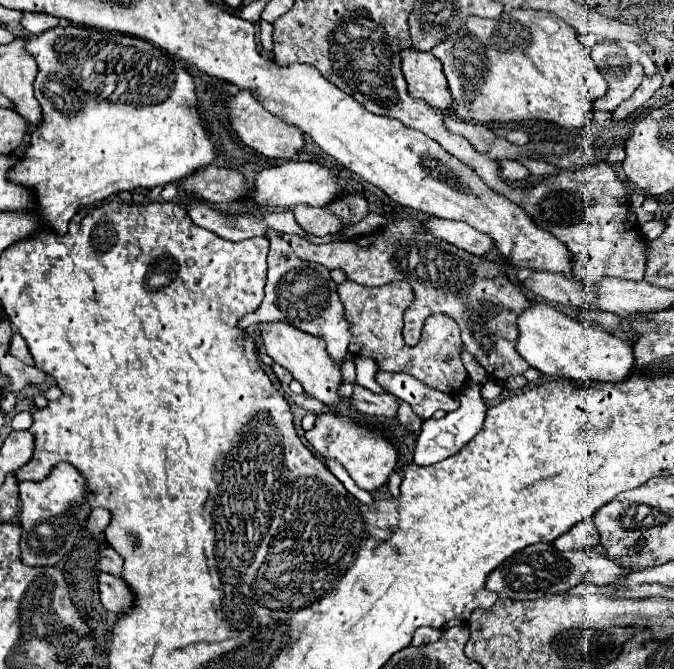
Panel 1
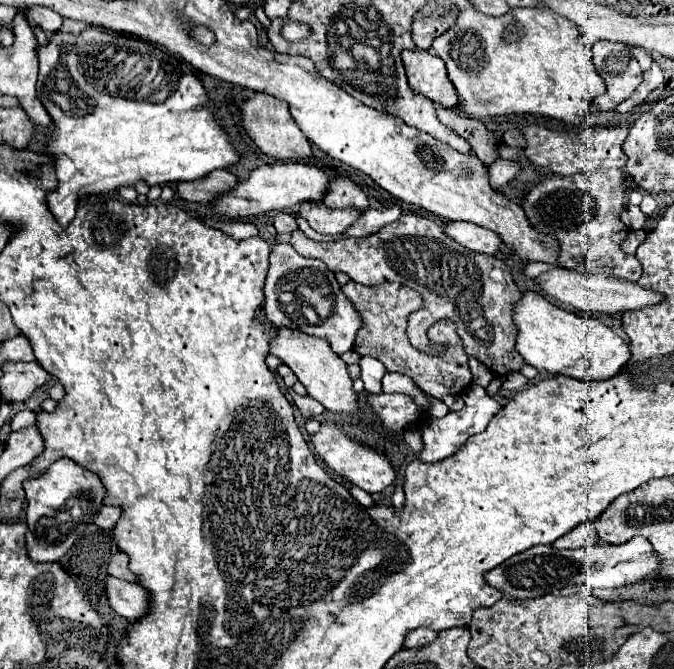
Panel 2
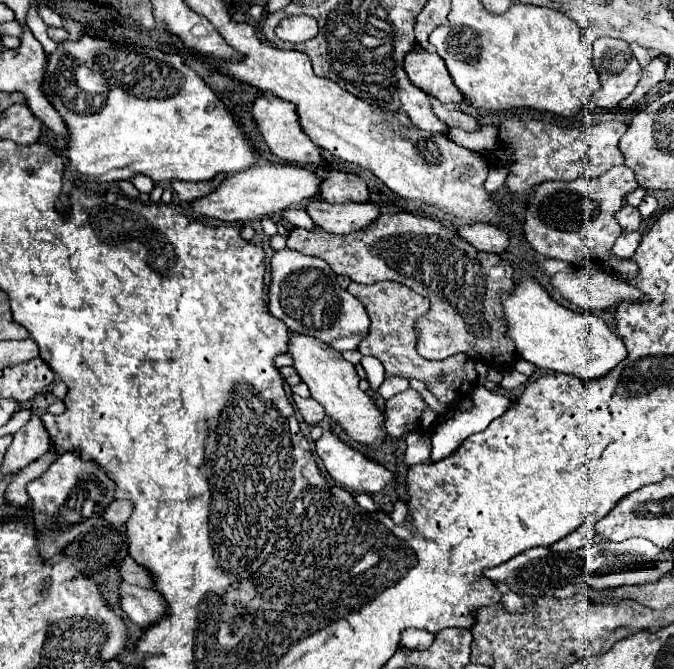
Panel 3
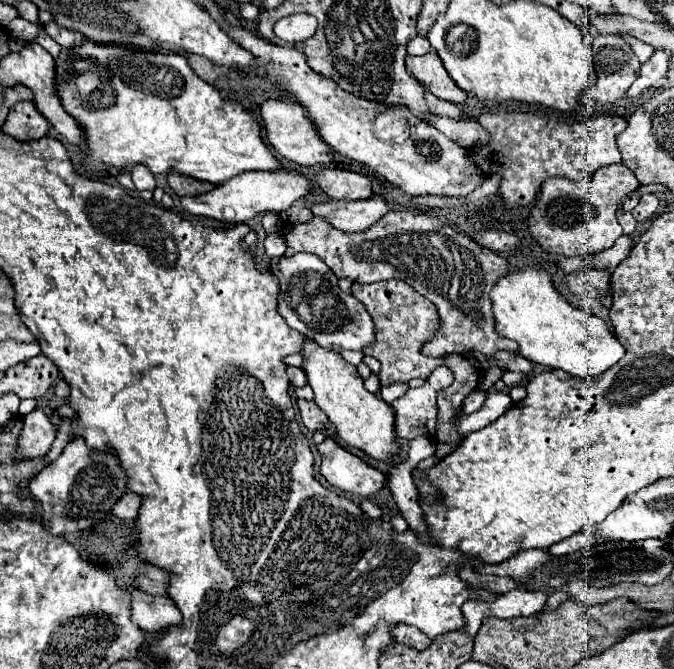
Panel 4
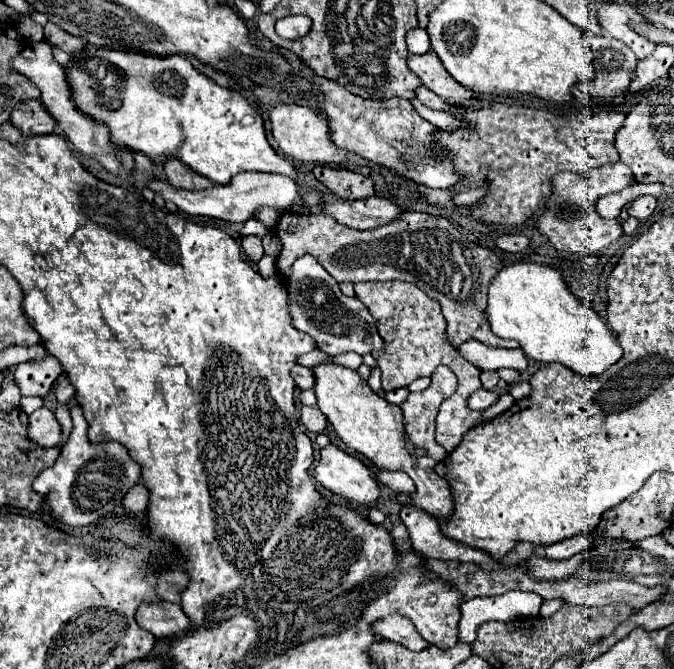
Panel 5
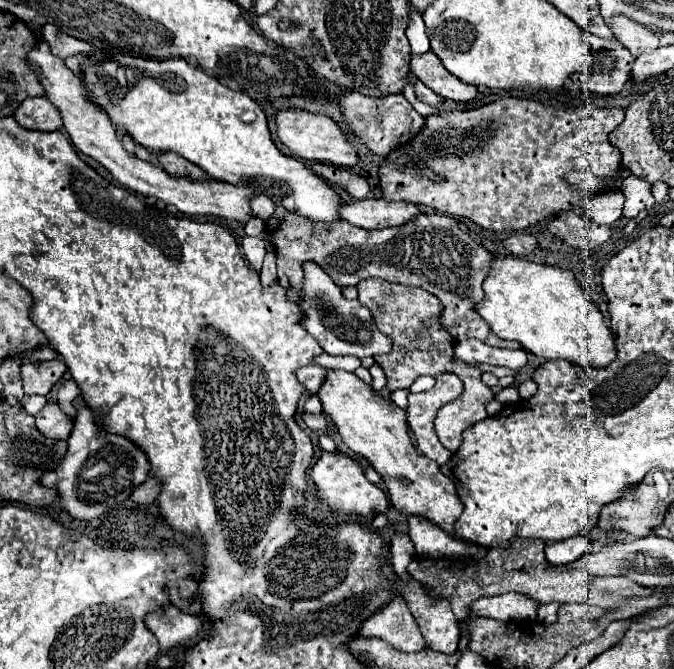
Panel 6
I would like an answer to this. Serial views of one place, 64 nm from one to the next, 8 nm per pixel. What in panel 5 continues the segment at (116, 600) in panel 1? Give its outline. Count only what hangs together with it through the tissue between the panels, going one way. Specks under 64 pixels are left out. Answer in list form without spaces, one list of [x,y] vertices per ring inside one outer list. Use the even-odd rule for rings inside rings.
[[[156,600],[152,604],[142,604],[136,612],[136,622],[152,632],[158,640],[176,638],[190,630],[190,618],[182,612],[178,604],[168,604],[166,600]]]

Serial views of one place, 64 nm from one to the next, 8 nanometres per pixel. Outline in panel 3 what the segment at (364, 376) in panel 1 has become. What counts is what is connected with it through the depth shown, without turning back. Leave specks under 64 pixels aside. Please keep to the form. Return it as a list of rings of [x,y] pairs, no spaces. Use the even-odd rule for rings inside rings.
[[[364,356],[362,357],[362,366],[366,370],[366,378],[368,378],[372,390],[378,390],[378,386],[384,382],[384,368],[382,368],[382,364],[374,357]]]

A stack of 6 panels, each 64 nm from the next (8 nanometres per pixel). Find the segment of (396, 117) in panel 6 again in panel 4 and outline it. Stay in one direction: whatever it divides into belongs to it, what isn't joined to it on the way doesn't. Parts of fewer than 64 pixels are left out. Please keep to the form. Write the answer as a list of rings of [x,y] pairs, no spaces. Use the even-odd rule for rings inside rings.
[[[226,28],[226,32],[242,48],[254,52],[254,56],[258,58],[258,72],[256,74],[272,76],[274,80],[278,80],[290,92],[290,96],[296,98],[310,112],[310,118],[318,124],[322,140],[334,152],[370,166],[380,176],[384,176],[388,182],[392,182],[394,186],[402,188],[404,192],[408,192],[412,196],[426,196],[426,194],[432,194],[432,196],[466,196],[484,182],[482,172],[474,164],[470,164],[464,148],[460,148],[458,144],[448,140],[434,126],[414,118],[414,114],[408,108],[402,108],[402,106],[380,108],[378,104],[374,104],[370,100],[362,100],[350,92],[344,92],[334,80],[330,80],[326,76],[318,76],[316,72],[312,72],[312,68],[306,64],[306,56],[294,48],[282,48],[282,46],[270,44],[264,38],[252,34],[250,30],[244,30],[244,28]]]

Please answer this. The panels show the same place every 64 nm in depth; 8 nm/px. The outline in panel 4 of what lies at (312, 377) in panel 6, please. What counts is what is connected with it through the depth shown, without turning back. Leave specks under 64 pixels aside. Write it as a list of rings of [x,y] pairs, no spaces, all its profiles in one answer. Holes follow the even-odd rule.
[[[288,366],[288,378],[290,378],[290,384],[292,386],[298,386],[298,388],[302,388],[302,386],[306,386],[308,384],[308,380],[306,380],[306,372],[302,370],[302,368],[296,368],[296,366]]]

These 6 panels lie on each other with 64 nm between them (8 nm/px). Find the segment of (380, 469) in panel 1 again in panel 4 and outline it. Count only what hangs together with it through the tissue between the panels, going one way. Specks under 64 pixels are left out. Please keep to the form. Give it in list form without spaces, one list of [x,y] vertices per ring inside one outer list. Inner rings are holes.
[[[326,438],[318,446],[318,452],[322,456],[320,474],[326,478],[330,486],[344,494],[370,498],[378,494],[378,490],[386,482],[380,470],[368,466],[358,456],[340,448],[332,438]]]

